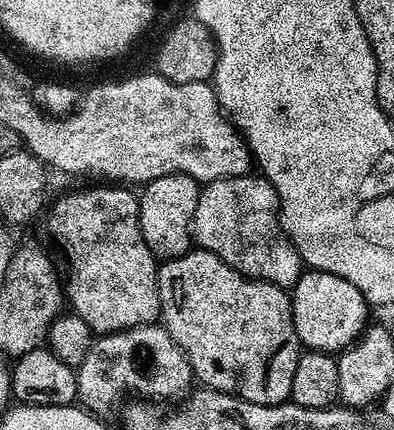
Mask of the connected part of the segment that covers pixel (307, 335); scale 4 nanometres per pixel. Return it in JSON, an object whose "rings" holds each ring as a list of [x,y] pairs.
{"rings":[[[319,271],[301,272],[296,284],[291,286],[292,314],[298,339],[305,350],[317,353],[339,354],[356,342],[369,324],[368,300],[361,295],[354,283],[346,283],[338,275]]]}

